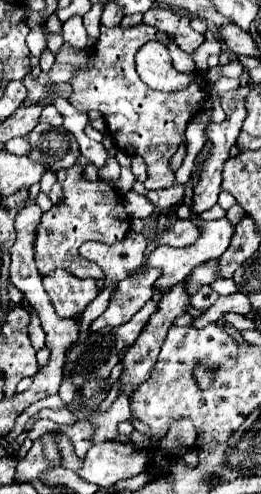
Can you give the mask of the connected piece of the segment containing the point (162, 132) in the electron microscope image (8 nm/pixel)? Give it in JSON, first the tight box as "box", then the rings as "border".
{"box":[68,24,208,190],"border":[[[138,24],[132,28],[102,28],[88,66],[76,70],[70,80],[72,96],[68,98],[68,102],[82,112],[100,110],[116,146],[128,156],[142,156],[146,160],[148,180],[144,182],[144,186],[148,190],[160,190],[170,188],[174,182],[170,158],[184,140],[188,122],[200,112],[202,104],[206,102],[208,90],[202,82],[202,76],[198,76],[196,84],[192,84],[184,92],[158,92],[148,88],[134,70],[134,56],[150,40],[158,40],[168,48],[174,68],[182,68],[182,72],[196,72],[194,60],[184,54],[164,32],[158,32],[148,24]]]}

